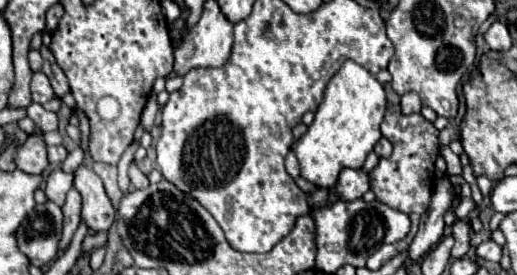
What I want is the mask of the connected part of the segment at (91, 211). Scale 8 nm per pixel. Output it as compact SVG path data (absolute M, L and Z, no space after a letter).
M80 165L74 171L74 187L82 195L82 221L86 223L88 229L92 231L102 231L110 229L114 223L114 207L104 191L102 179L88 167Z

